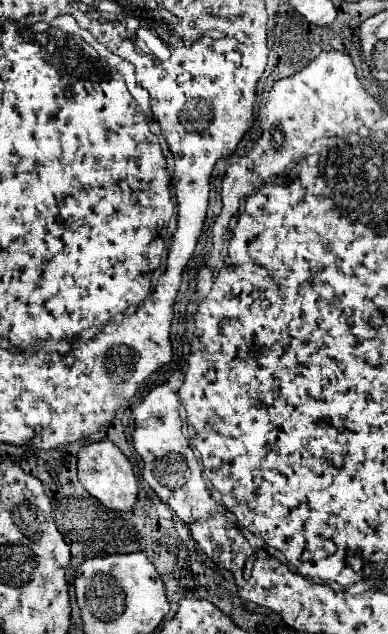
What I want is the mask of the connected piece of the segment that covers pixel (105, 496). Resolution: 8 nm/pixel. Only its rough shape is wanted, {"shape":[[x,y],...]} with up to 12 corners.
{"shape":[[109,440],[79,450],[79,482],[105,508],[133,512],[137,480]]}

